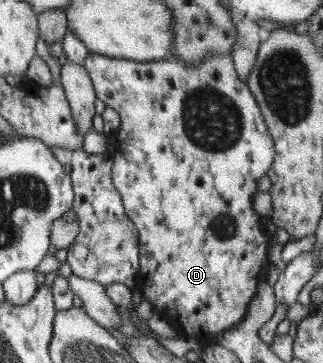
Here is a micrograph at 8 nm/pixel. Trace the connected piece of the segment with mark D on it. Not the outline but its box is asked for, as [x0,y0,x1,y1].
[83,52,276,338]

